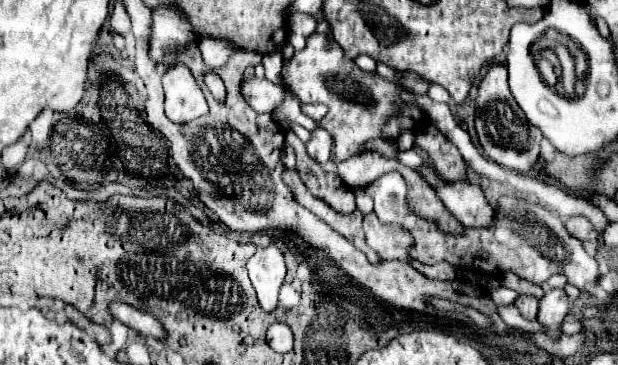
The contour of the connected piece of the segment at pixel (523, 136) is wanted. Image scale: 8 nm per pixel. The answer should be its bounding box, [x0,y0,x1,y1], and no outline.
[475,63,541,173]

